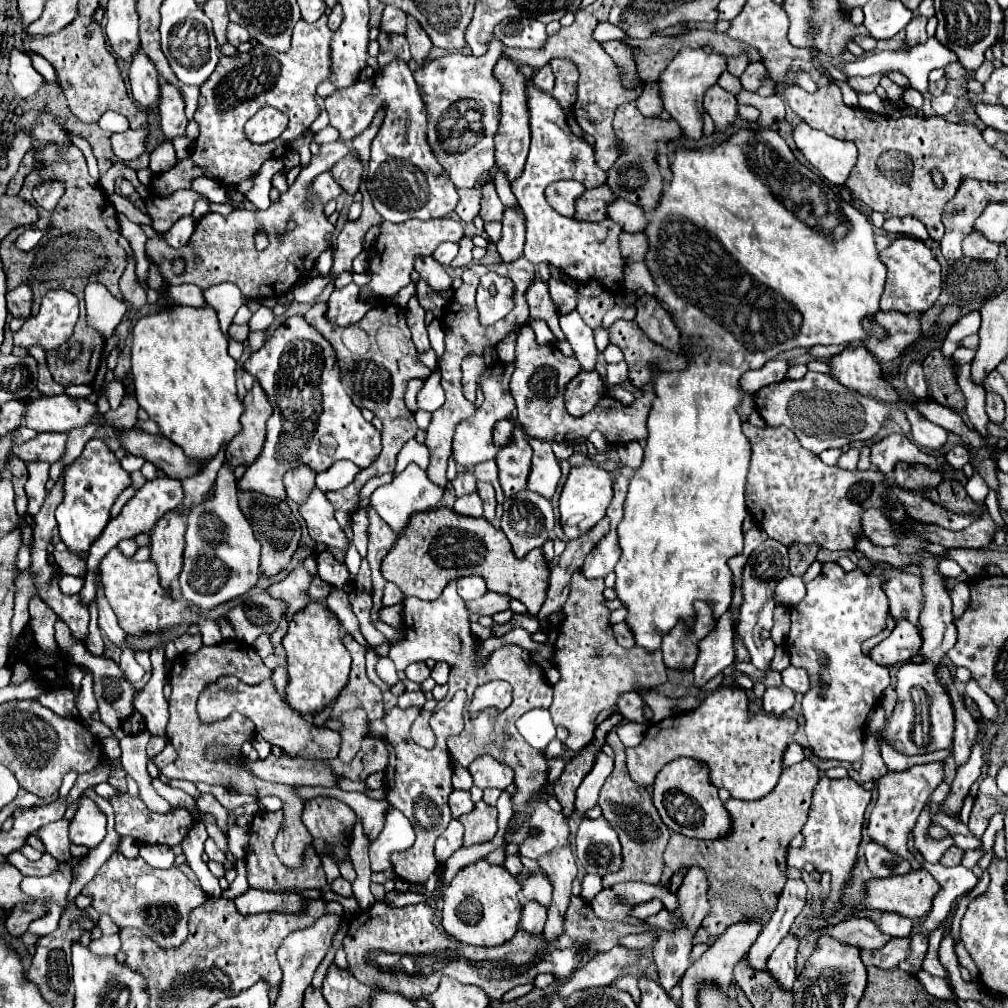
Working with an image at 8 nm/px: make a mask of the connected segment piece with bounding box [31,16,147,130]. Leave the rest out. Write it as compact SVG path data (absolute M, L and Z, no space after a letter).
M77 16L61 32L57 32L53 36L33 38L31 50L35 54L41 54L57 70L63 92L67 96L67 106L83 124L99 122L99 118L107 110L127 116L133 130L141 128L147 122L147 112L141 110L135 104L135 100L129 98L121 72L115 64L115 56L107 48L107 38L103 36L103 28L93 18Z

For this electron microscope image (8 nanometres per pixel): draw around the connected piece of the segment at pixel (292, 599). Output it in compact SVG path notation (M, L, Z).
M299 562L299 566L285 580L281 580L265 590L273 598L287 600L287 612L283 612L283 624L279 624L279 628L271 634L271 644L275 644L275 648L281 644L281 638L287 632L289 620L311 602L311 596L309 596L311 580L313 580L313 576L307 572L305 564Z

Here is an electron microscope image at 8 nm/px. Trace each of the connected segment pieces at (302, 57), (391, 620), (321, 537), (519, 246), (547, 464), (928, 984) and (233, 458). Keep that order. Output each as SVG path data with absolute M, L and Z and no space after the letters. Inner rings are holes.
M323 14L311 24L299 20L293 28L291 48L283 54L275 50L265 54L263 46L255 46L243 54L221 56L211 78L201 86L199 106L195 110L195 122L201 134L193 142L191 158L207 178L225 186L237 186L255 174L265 160L281 158L289 150L289 144L313 124L319 116L319 106L313 100L315 88L331 74L331 38L333 32L327 28L327 16ZM265 106L283 110L289 116L289 126L279 140L257 146L245 138L243 126Z
M403 601L394 606L383 606L381 612L379 612L379 620L389 624L389 626L393 626L393 628L401 628L403 626L403 622L401 622L401 614L403 612Z
M317 486L309 492L307 500L299 506L299 514L307 522L309 536L317 544L325 544L325 546L333 546L333 548L339 548L339 550L347 550L349 542L347 542L347 538L343 534L343 528L333 518L333 512L335 510L331 508L329 500L325 498L325 494Z
M505 208L503 214L503 236L497 242L497 250L503 262L513 262L523 256L525 244L525 222L523 214L517 208Z
M531 438L529 444L533 448L533 462L531 462L527 488L531 492L537 492L537 494L545 496L547 500L551 500L551 496L555 494L557 482L561 478L561 468L557 464L557 458L555 458L549 442Z
M921 970L921 972L917 974L917 978L919 978L919 982L923 984L923 988L925 988L931 996L935 996L935 998L939 998L939 1000L955 1000L955 1002L957 1002L953 990L949 988L949 984L947 984L943 978L935 978L935 976L927 974L925 970Z
M257 380L253 382L253 388L247 392L243 406L245 412L241 416L241 432L229 442L227 448L227 462L231 466L249 466L257 460L265 442L265 422L273 412L267 394L257 384Z

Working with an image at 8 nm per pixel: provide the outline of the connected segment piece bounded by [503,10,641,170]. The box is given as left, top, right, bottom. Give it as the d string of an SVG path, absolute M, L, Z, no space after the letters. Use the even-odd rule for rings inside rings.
M579 10L575 14L575 22L567 28L561 28L557 34L549 36L545 46L543 48L527 48L527 50L521 50L521 48L503 48L503 56L511 58L513 62L519 62L519 64L527 64L527 66L533 66L533 68L541 68L541 64L549 64L553 58L561 56L561 58L569 58L577 64L579 68L579 88L577 88L577 102L573 104L573 116L577 120L577 124L581 126L581 130L585 134L589 134L595 142L593 150L595 150L595 164L603 170L609 170L617 156L619 156L619 150L617 150L617 138L613 134L613 128L611 128L611 120L613 120L613 114L615 114L615 108L627 100L635 100L641 92L641 82L637 84L637 88L631 92L631 90L625 90L621 86L621 74L619 74L619 68L613 64L611 56L603 50L603 46L599 42L593 40L591 32L593 28L597 26L597 18L589 12L583 12Z

